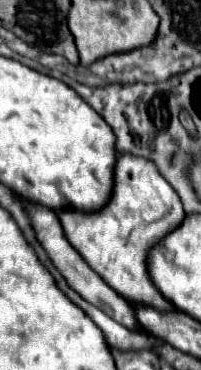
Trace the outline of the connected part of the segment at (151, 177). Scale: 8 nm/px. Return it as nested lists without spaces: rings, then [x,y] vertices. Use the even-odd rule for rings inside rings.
[[[117,153],[115,189],[109,205],[97,213],[79,213],[73,209],[63,211],[59,219],[67,241],[111,289],[115,289],[125,299],[141,299],[141,303],[161,307],[161,311],[177,311],[167,303],[165,295],[157,293],[157,287],[153,287],[149,281],[147,257],[149,251],[165,235],[169,235],[169,231],[183,223],[185,211],[181,207],[179,195],[173,191],[173,187],[169,187],[153,161]]]

